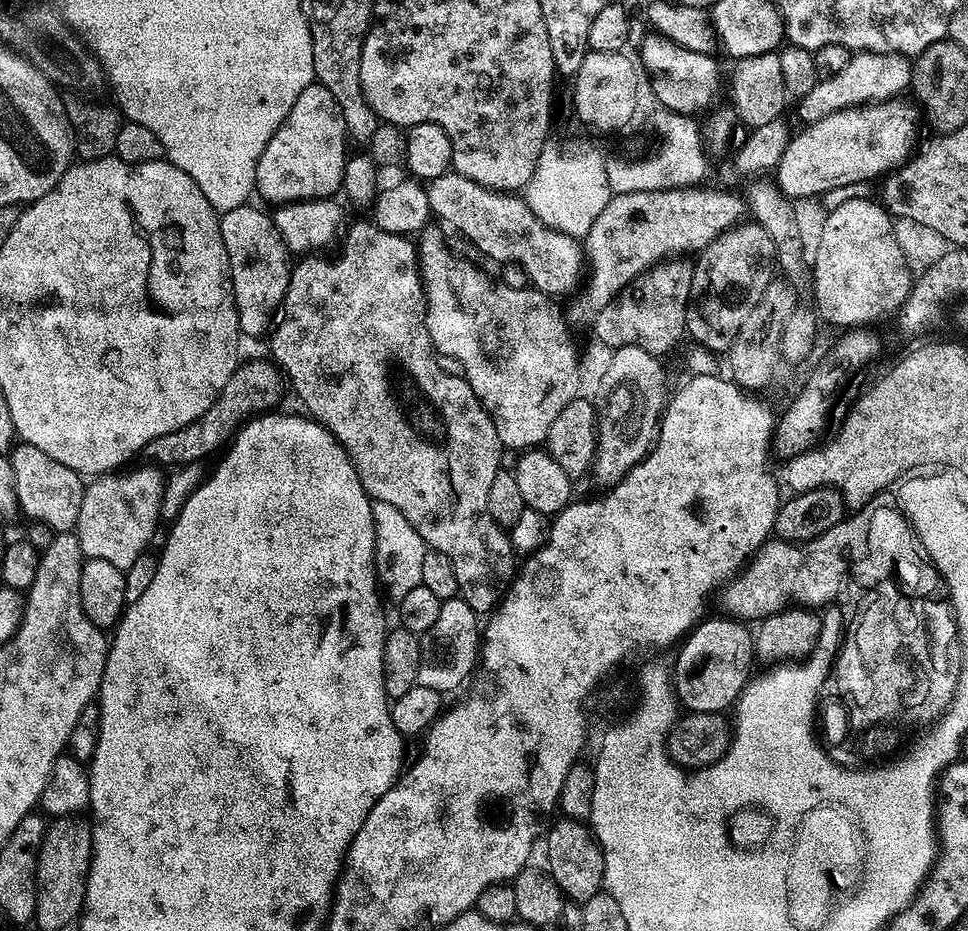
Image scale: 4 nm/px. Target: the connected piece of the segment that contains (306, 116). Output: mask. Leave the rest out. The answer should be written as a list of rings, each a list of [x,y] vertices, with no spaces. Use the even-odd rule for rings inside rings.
[[[313,82],[298,94],[290,114],[278,126],[274,138],[266,142],[262,158],[256,163],[256,187],[275,205],[295,200],[335,197],[344,182],[344,161],[350,139],[334,95],[326,86]],[[345,151],[345,152],[344,152]]]

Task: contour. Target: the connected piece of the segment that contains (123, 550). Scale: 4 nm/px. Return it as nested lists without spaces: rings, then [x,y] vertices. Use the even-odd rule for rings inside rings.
[[[144,467],[148,468],[140,468],[126,476],[105,474],[85,487],[74,535],[87,559],[110,562],[110,566],[127,570],[134,566],[138,557],[145,555],[147,548],[144,547],[152,544],[164,499],[165,477],[159,467]]]

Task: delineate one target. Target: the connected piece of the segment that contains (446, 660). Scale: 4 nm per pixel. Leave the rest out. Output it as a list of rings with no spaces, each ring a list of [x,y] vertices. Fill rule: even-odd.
[[[459,598],[443,601],[434,626],[420,637],[417,684],[430,686],[430,690],[438,690],[442,694],[454,691],[464,679],[467,681],[473,675],[472,667],[477,667],[481,643],[482,620],[477,612],[470,610],[470,606]]]

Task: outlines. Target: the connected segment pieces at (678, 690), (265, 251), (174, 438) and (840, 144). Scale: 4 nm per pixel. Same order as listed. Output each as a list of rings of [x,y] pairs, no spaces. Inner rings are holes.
[[[709,617],[700,621],[680,646],[672,673],[672,688],[685,711],[723,713],[735,703],[747,684],[754,655],[754,636],[741,621],[727,619]]]
[[[249,202],[220,216],[222,242],[226,242],[226,254],[230,258],[238,322],[245,337],[260,336],[264,331],[265,335],[269,331],[274,317],[281,311],[292,273],[288,260],[290,251],[275,228],[273,217],[254,205]]]
[[[271,361],[241,363],[223,387],[223,393],[200,420],[187,424],[177,432],[162,434],[162,438],[147,444],[142,453],[143,459],[146,458],[148,460],[145,461],[155,462],[168,470],[201,463],[204,458],[229,443],[245,419],[265,413],[277,405],[278,382],[280,383],[280,372]]]
[[[893,98],[887,102],[844,108],[821,120],[811,121],[797,136],[795,133],[789,139],[780,164],[774,170],[777,187],[793,201],[804,197],[820,198],[835,188],[864,184],[875,176],[880,178],[899,168],[913,153],[917,116],[913,105],[902,101]]]

